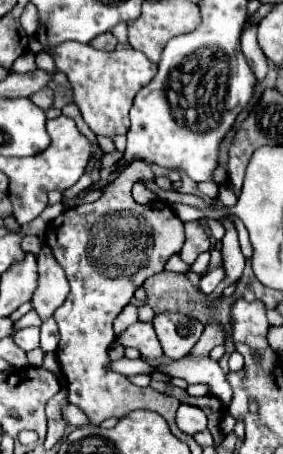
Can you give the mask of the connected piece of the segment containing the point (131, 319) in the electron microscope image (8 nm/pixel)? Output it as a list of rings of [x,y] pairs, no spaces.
[[[127,305],[127,307],[117,315],[113,329],[115,329],[115,333],[119,335],[123,329],[127,329],[129,325],[133,325],[135,321],[137,321],[137,307],[135,307],[135,305]]]

